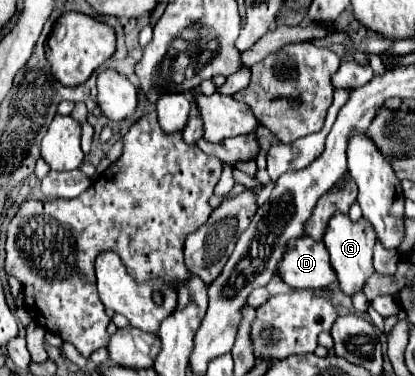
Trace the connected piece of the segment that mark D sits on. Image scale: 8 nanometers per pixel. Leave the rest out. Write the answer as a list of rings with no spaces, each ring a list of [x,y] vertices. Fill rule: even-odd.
[[[300,237],[288,245],[278,273],[292,289],[322,289],[336,283],[326,245],[310,237]]]

